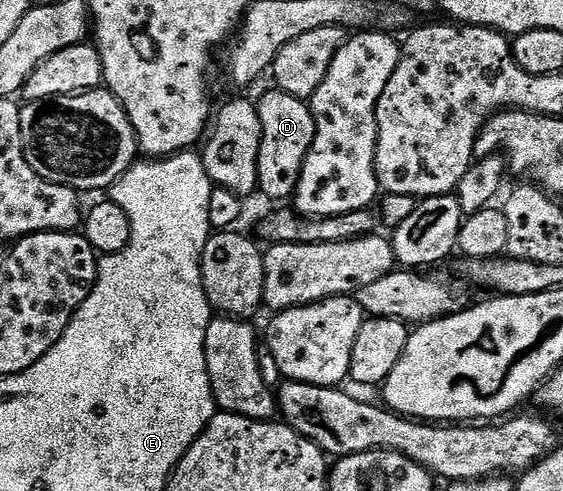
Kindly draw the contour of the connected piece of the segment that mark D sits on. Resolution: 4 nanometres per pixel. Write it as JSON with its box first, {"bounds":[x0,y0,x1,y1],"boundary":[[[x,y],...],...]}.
{"bounds":[257,90,314,201],"boundary":[[[277,90],[264,93],[257,105],[262,119],[258,187],[261,195],[271,196],[274,200],[289,201],[298,188],[304,162],[314,141],[314,115],[310,113],[307,101]]]}

